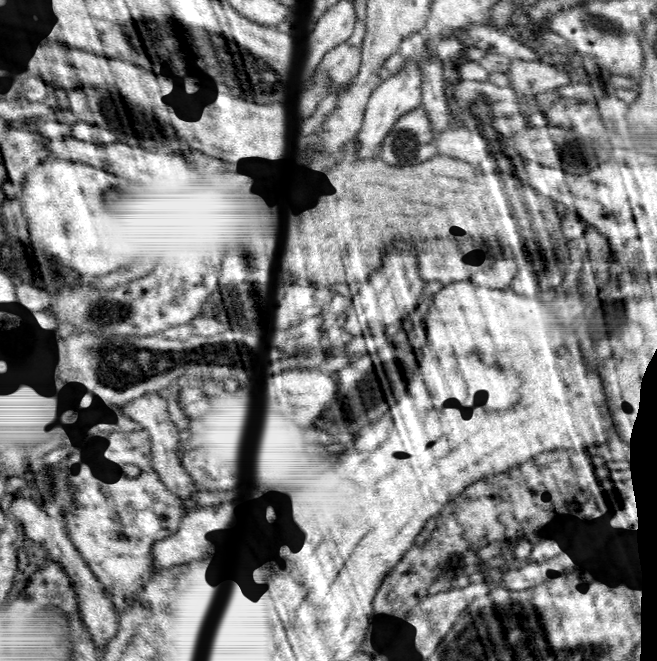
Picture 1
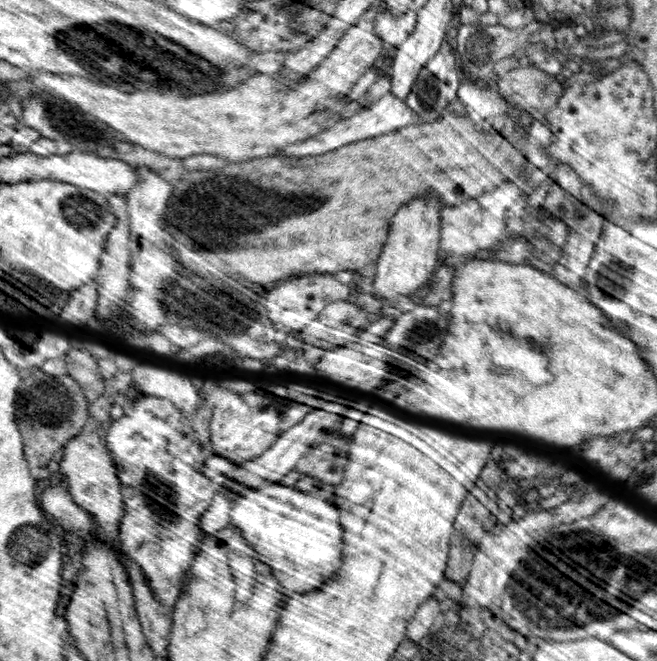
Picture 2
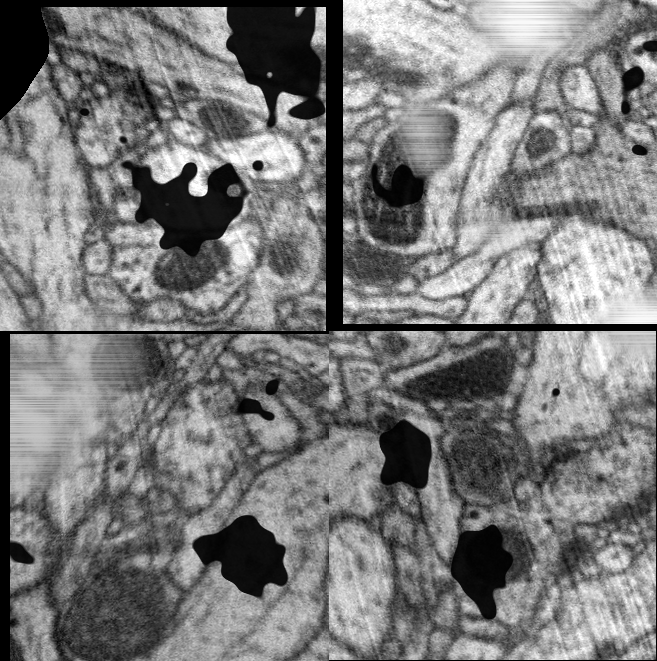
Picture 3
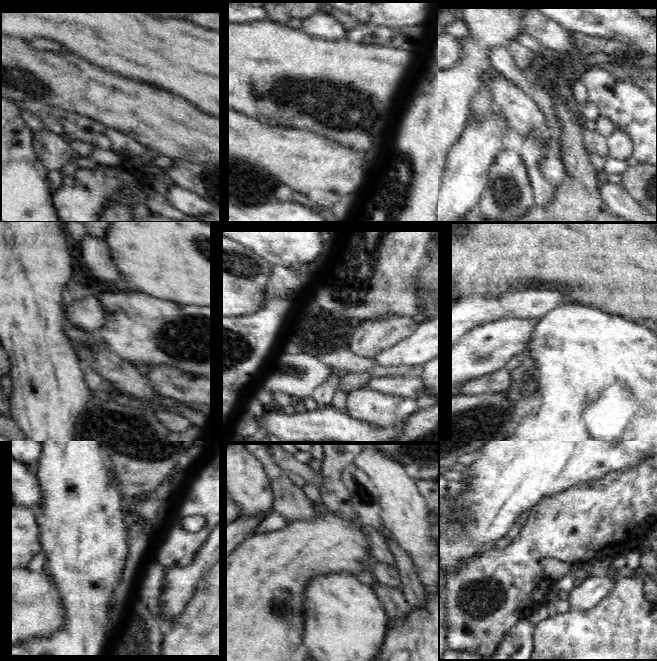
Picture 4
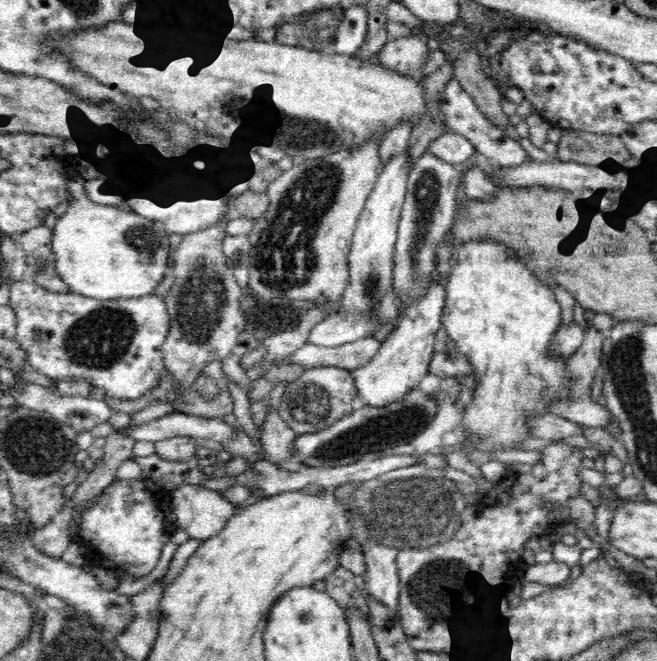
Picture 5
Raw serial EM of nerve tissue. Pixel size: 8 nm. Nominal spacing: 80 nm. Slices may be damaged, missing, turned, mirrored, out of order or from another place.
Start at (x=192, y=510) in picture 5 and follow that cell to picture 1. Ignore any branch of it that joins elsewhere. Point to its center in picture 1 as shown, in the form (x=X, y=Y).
(x=152, y=411)

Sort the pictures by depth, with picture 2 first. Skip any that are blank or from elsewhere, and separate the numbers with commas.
2, 1, 4, 3, 5

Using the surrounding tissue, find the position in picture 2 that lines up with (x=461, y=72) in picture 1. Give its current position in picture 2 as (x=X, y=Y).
(x=463, y=19)

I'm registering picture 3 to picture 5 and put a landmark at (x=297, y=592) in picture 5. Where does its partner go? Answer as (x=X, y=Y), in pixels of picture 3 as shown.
(x=355, y=532)

